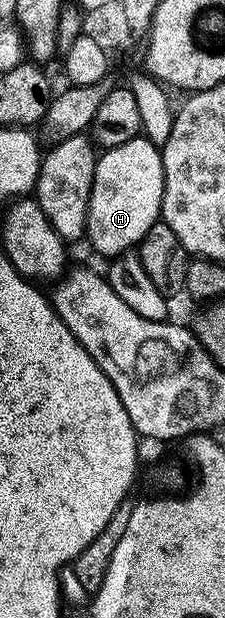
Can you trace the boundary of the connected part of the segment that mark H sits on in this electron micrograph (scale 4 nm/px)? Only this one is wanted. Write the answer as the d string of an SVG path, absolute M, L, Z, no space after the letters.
M145 137L100 152L95 163L85 237L105 259L134 250L163 212L163 155L160 146Z

